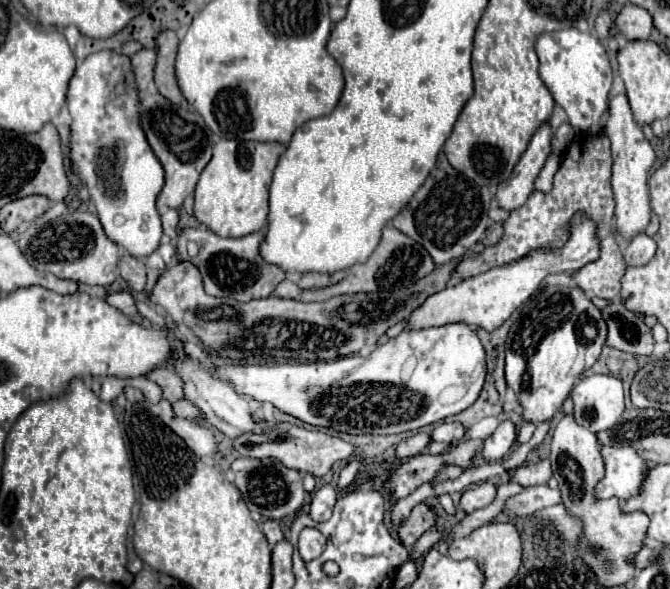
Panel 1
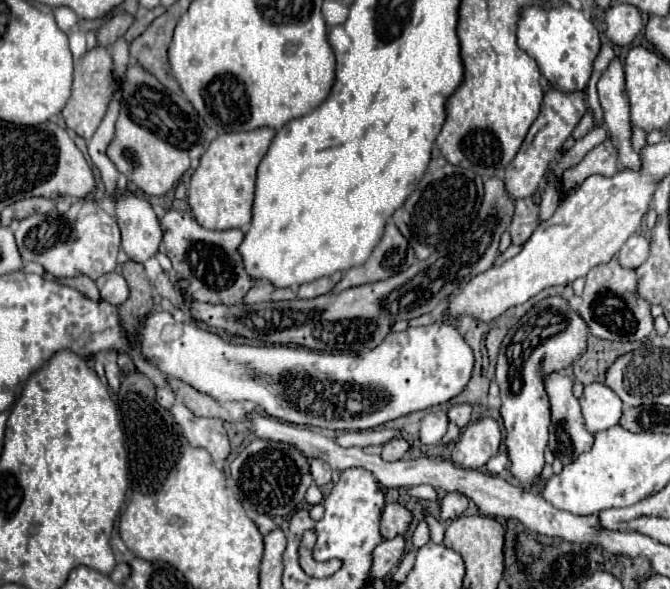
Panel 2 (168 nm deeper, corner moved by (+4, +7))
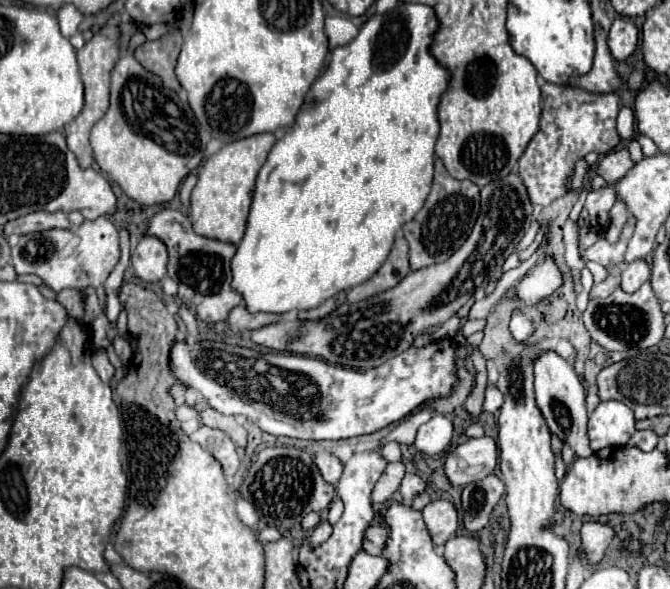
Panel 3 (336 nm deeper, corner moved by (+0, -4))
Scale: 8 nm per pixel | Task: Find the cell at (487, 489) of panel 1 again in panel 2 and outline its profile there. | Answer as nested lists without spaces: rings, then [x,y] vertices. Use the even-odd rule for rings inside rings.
[[[449,492],[439,500],[441,520],[455,520],[465,512],[465,508],[467,508],[467,496],[459,492]]]

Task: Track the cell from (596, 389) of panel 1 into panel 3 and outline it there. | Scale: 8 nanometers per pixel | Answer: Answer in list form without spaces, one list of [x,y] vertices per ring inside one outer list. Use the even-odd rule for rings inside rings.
[[[601,401],[589,415],[589,441],[593,451],[603,447],[623,447],[633,433],[633,411],[619,401]]]

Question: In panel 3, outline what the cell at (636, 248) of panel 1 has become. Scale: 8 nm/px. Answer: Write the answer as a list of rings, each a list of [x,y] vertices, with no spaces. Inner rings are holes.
[[[645,259],[629,263],[621,273],[621,289],[627,293],[637,291],[645,281],[649,281],[649,263]]]

